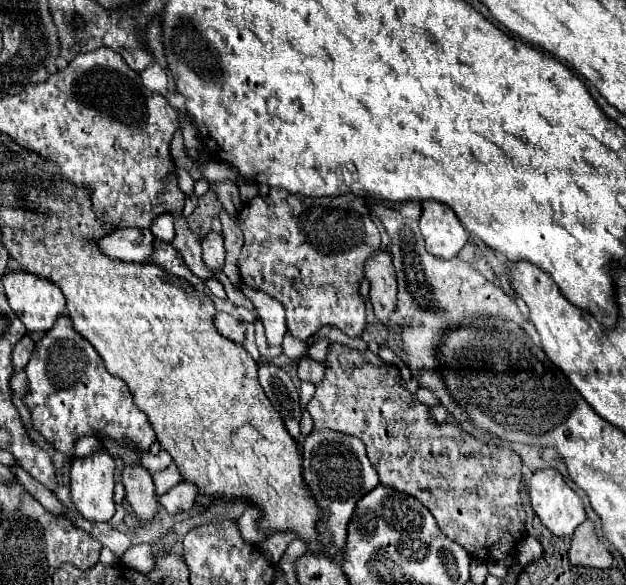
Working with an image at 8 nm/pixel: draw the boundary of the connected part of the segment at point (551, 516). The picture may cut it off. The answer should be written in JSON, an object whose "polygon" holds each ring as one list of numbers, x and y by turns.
{"polygon":[[541,469,535,471,529,479,529,495,531,495,531,507,539,521,555,535,559,537,571,537,577,525,585,521,585,509,579,495,563,481,561,473,555,469]]}

